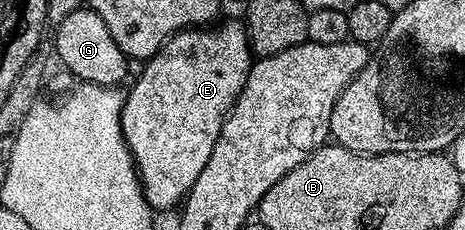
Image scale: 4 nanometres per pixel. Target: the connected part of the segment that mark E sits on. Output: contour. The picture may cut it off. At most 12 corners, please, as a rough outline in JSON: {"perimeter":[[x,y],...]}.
{"perimeter":[[240,21],[174,34],[125,94],[145,199],[184,203],[255,61]]}

